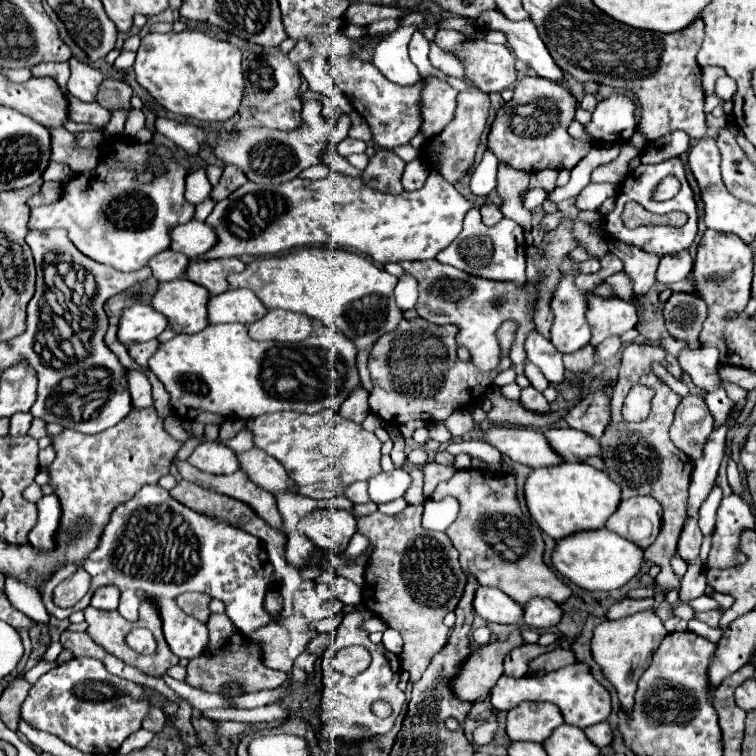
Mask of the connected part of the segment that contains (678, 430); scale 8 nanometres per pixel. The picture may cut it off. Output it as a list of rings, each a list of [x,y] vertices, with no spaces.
[[[687,396],[681,400],[671,426],[671,440],[679,444],[687,456],[697,460],[703,452],[703,440],[707,440],[713,428],[713,416],[701,396]]]

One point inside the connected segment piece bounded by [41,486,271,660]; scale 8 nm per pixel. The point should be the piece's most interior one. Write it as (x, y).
(154, 543)

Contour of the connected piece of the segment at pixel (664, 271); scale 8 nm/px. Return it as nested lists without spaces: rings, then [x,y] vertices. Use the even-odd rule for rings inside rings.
[[[689,252],[663,256],[657,270],[657,280],[663,284],[673,284],[673,282],[685,280],[691,270],[693,270],[693,258]]]

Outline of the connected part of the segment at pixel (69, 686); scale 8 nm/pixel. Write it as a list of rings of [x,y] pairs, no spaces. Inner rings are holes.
[[[71,658],[45,672],[31,688],[21,708],[21,718],[37,730],[59,736],[69,746],[87,754],[113,754],[123,740],[141,728],[151,708],[151,694],[129,680],[109,674],[97,658]]]

